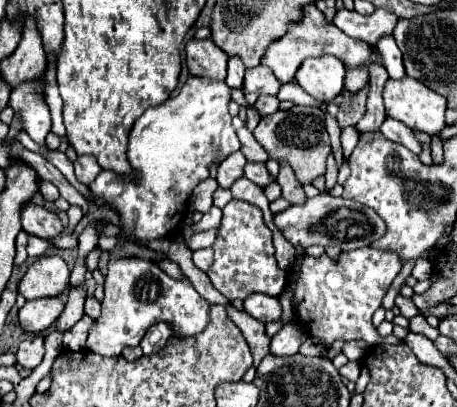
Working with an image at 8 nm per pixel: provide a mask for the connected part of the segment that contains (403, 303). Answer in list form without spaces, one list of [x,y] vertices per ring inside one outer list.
[[[398,296],[398,298],[394,300],[394,304],[400,308],[400,314],[402,314],[402,316],[406,316],[408,320],[410,320],[410,318],[414,318],[414,316],[418,314],[418,308],[414,306],[412,298],[404,298],[404,296]]]

